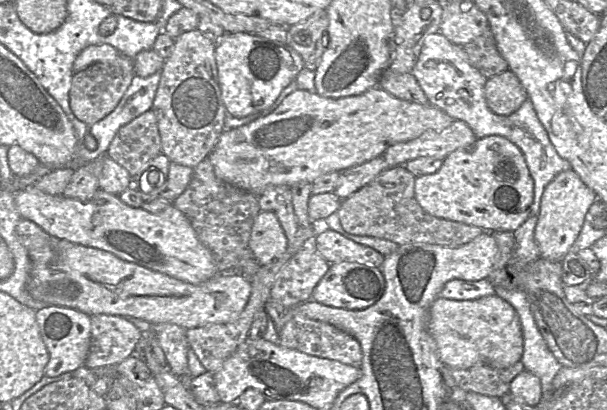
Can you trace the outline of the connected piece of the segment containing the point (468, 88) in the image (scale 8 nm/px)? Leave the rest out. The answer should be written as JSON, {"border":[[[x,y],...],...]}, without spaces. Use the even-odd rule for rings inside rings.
{"border":[[[440,32],[431,33],[424,38],[411,74],[425,94],[428,104],[441,109],[453,120],[465,122],[477,138],[500,135],[520,149],[534,183],[530,215],[537,217],[545,187],[557,174],[571,169],[571,166],[551,144],[531,101],[527,98],[515,112],[507,116],[493,113],[484,96],[484,86],[488,78],[469,63],[462,47],[450,42]]]}

